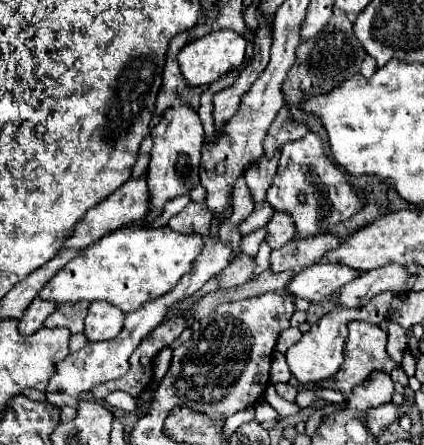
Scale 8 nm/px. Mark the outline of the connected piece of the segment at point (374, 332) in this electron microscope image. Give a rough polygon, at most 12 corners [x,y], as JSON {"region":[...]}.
{"region":[[348,323],[344,363],[322,387],[348,395],[372,371],[401,366],[386,353],[386,331]]}

